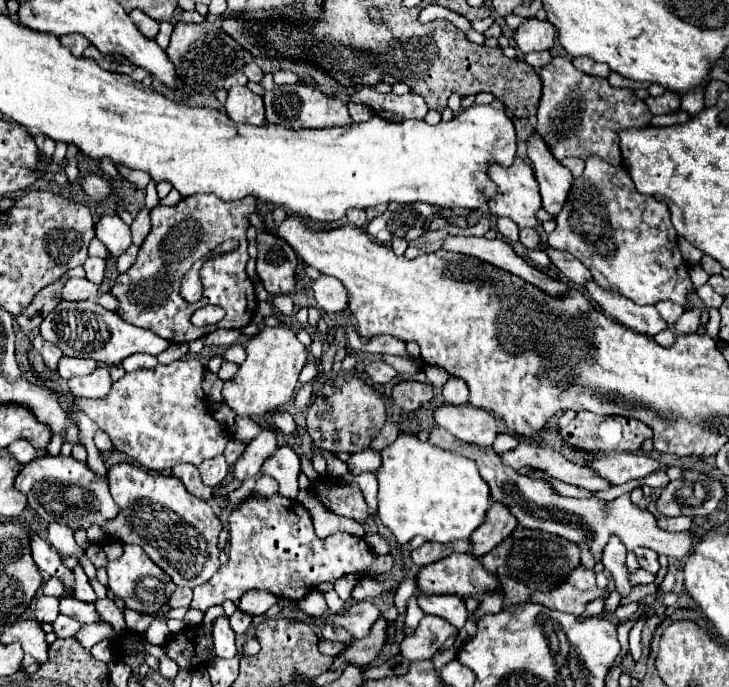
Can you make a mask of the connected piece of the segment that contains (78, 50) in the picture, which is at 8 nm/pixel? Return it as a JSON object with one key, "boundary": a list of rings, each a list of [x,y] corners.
{"boundary":[[[75,33],[75,35],[63,35],[61,37],[61,43],[67,45],[73,51],[73,55],[81,55],[89,47],[87,37],[85,35],[79,35],[79,33]]]}

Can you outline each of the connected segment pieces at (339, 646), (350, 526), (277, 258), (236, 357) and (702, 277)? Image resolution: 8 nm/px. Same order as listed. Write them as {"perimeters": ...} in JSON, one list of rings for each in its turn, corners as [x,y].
{"perimeters":[[[[321,639],[321,641],[319,641],[319,651],[321,651],[323,655],[329,655],[329,657],[339,655],[345,647],[347,647],[347,643],[333,643],[333,641],[327,641],[327,639]]],[[[303,489],[303,495],[297,495],[297,501],[303,503],[309,509],[317,537],[325,539],[325,537],[329,537],[329,535],[333,535],[337,531],[357,535],[357,537],[365,535],[365,529],[363,529],[361,523],[355,523],[353,519],[347,519],[343,515],[339,517],[333,511],[327,511],[327,507],[323,507],[323,503],[309,489]]],[[[259,233],[257,275],[271,295],[289,295],[297,289],[295,269],[299,263],[297,253],[285,239],[271,233]]],[[[239,343],[229,345],[227,351],[223,353],[223,359],[225,359],[225,361],[233,361],[233,363],[237,363],[237,365],[241,365],[245,357],[247,357],[247,351],[245,351],[245,347],[239,345]]],[[[693,265],[691,267],[691,281],[693,281],[693,285],[695,285],[695,289],[699,289],[699,287],[703,287],[705,283],[707,283],[707,279],[709,279],[709,275],[701,269],[701,265]]]]}

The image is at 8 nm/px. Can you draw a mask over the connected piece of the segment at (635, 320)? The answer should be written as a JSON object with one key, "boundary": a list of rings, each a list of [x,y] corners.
{"boundary":[[[589,281],[585,285],[585,289],[587,289],[587,295],[591,299],[595,299],[605,313],[609,313],[621,325],[625,325],[637,333],[645,333],[645,335],[653,337],[653,335],[667,329],[667,323],[661,319],[655,305],[639,307],[637,303],[633,303],[617,293],[611,293],[611,291],[597,287],[593,281]]]}

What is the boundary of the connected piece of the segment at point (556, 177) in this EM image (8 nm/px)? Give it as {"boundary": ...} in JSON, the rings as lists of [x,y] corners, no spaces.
{"boundary":[[[535,131],[527,139],[527,155],[533,161],[535,179],[541,189],[543,209],[551,215],[557,215],[563,209],[563,203],[567,201],[573,175],[565,165],[555,159],[555,155],[551,155],[551,149]]]}

